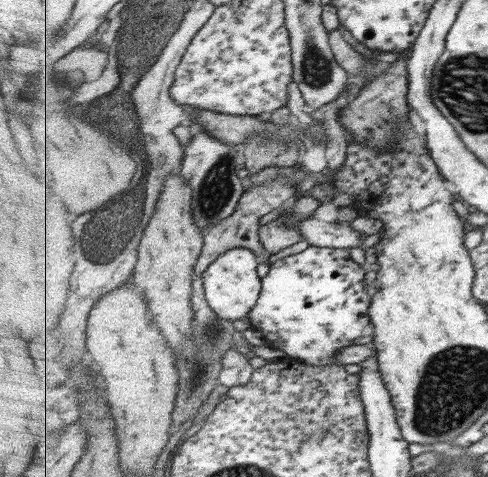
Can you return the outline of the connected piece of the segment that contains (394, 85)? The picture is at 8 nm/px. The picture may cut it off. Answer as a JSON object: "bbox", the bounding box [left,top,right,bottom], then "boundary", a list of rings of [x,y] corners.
{"bbox":[340,48,412,151],"boundary":[[[412,48],[401,53],[407,54],[408,57],[397,60],[390,69],[386,70],[386,73],[369,81],[360,95],[340,112],[340,121],[349,135],[353,132],[353,139],[384,151],[394,147],[392,138],[398,131],[398,124],[401,121],[408,121],[407,118],[409,118],[407,102],[410,92],[410,70],[407,62]]]}

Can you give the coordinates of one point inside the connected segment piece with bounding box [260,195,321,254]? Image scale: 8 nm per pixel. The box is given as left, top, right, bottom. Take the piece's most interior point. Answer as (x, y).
(282, 232)

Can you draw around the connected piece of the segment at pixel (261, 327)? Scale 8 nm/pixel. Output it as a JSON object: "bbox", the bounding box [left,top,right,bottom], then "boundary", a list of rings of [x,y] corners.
{"bbox":[248,246,374,366],"boundary":[[[309,246],[304,251],[300,253],[296,253],[294,255],[289,255],[282,259],[277,260],[277,262],[271,264],[270,272],[262,278],[262,294],[260,295],[258,305],[254,306],[254,309],[248,314],[249,321],[251,322],[251,326],[255,330],[259,330],[264,336],[264,340],[271,347],[275,349],[284,350],[287,356],[301,360],[302,362],[307,363],[311,366],[325,366],[336,363],[336,354],[345,347],[355,345],[355,340],[357,338],[361,338],[363,336],[363,332],[365,332],[365,328],[372,324],[372,320],[370,317],[370,307],[371,302],[373,302],[373,293],[374,288],[370,288],[365,285],[365,273],[368,271],[367,266],[362,266],[361,264],[357,264],[357,262],[353,262],[351,260],[351,254],[349,254],[349,249],[341,249],[341,248],[327,248],[323,246]]]}

